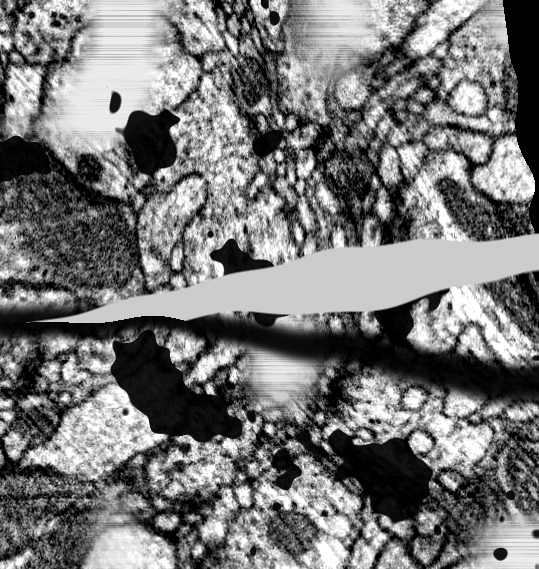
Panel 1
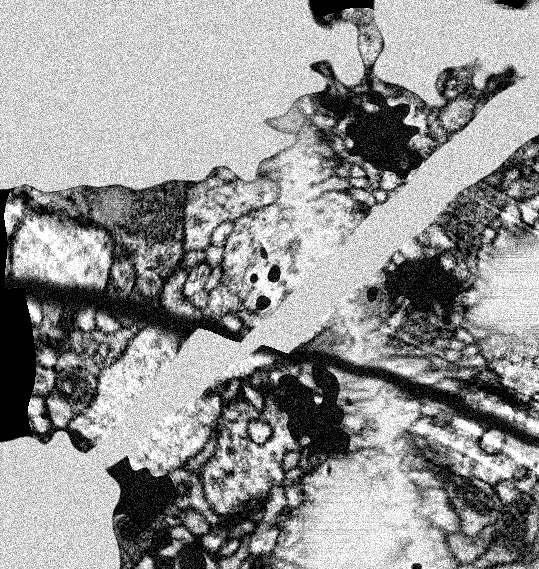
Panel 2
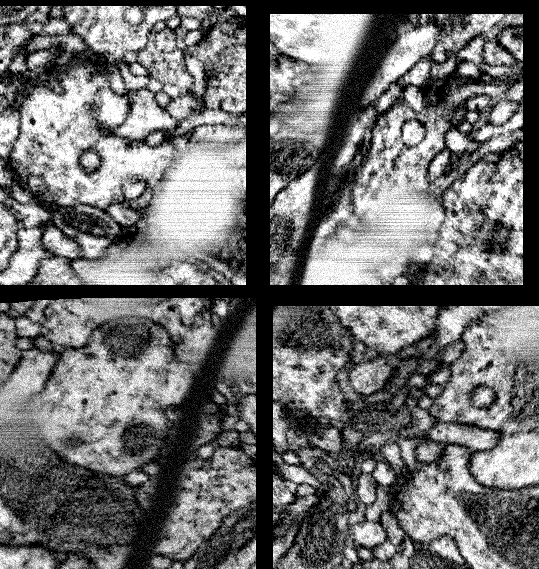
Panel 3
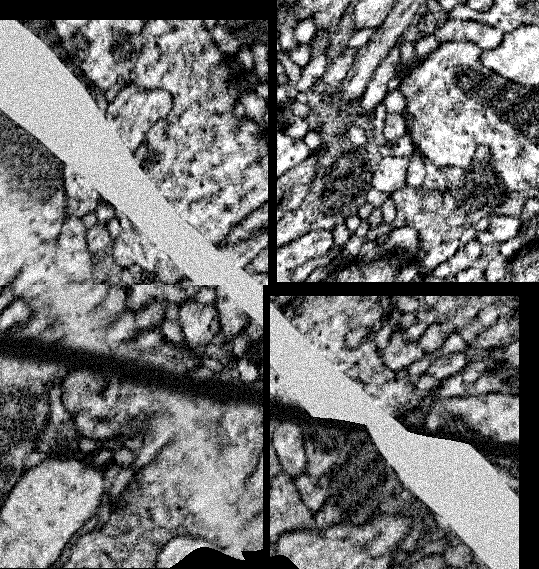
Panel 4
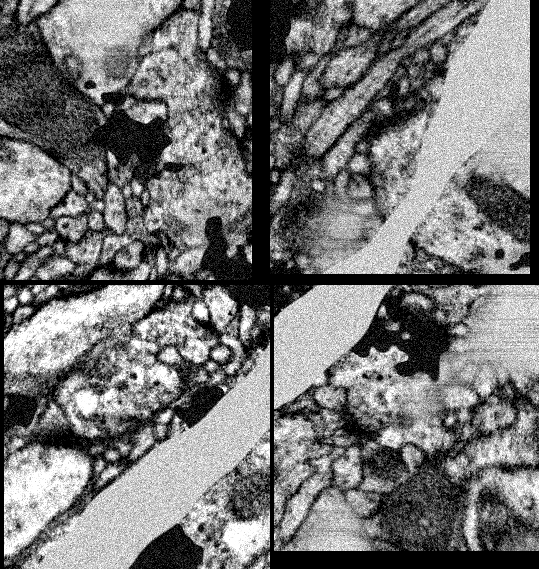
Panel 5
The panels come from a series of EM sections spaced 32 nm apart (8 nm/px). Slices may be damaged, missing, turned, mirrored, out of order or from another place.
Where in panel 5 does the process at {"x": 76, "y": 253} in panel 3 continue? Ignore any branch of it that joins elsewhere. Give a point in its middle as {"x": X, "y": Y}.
{"x": 348, "y": 473}

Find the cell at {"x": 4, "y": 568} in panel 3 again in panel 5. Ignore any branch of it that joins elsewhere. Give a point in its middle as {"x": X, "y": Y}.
{"x": 21, "y": 182}

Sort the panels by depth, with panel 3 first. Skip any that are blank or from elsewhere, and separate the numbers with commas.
3, 2, 1, 4, 5

